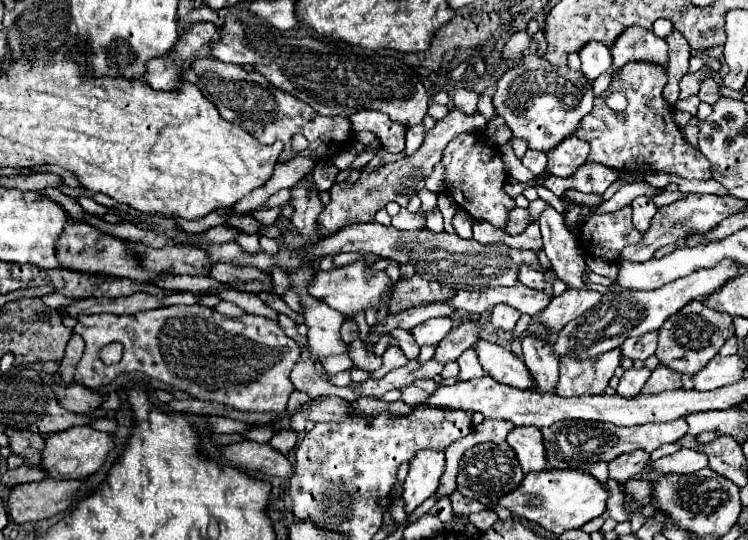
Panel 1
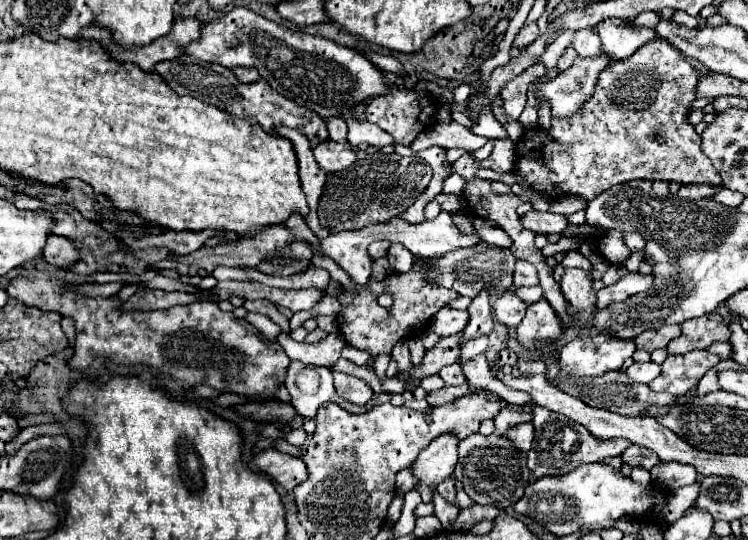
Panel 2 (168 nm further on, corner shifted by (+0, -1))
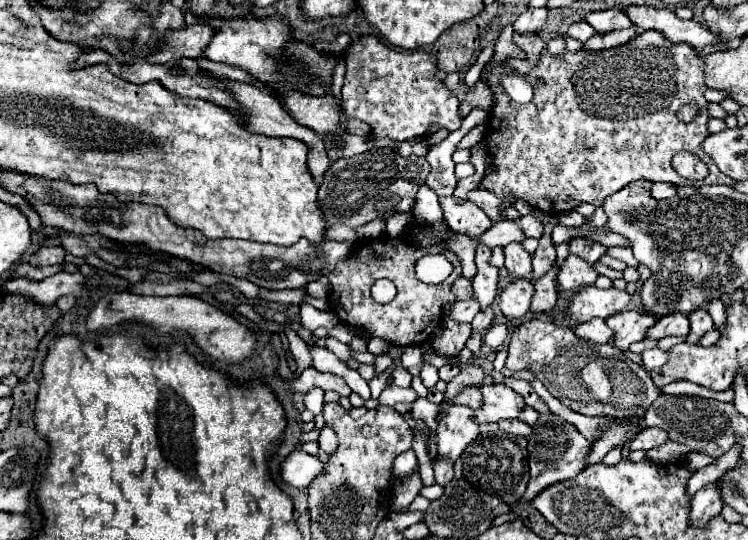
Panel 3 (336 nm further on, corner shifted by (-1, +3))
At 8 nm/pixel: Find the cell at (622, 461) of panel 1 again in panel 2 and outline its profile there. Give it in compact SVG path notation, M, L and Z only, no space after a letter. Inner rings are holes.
M629 446L623 454L621 454L623 462L627 462L631 468L635 466L641 466L645 470L651 470L655 464L659 464L659 458L653 450L647 450L647 448L641 448L641 446Z

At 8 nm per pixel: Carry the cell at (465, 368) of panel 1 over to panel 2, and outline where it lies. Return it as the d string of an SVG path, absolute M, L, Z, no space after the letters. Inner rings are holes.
M483 336L483 338L473 338L471 342L463 342L459 362L471 360L471 358L475 358L475 356L483 354L483 352L485 352L485 348L487 348L487 336Z

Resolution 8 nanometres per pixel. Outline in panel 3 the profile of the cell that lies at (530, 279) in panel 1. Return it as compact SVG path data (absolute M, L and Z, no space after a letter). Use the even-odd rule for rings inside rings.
M508 244L504 248L506 270L514 278L526 278L532 272L532 256L520 244Z

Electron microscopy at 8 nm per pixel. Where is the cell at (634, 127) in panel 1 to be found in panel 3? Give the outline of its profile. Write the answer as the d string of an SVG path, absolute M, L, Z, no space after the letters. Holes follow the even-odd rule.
M642 32L638 34L634 40L630 40L628 44L624 46L618 46L618 48L612 48L612 50L604 50L604 52L564 52L562 56L554 58L550 56L548 52L542 52L540 56L540 62L536 64L536 68L526 74L524 78L532 84L534 88L534 98L528 102L528 104L516 104L508 94L506 90L502 88L500 84L500 76L504 74L504 66L498 62L494 64L494 70L490 72L488 76L488 86L490 90L494 92L494 110L492 110L492 118L490 118L490 124L488 124L488 130L486 130L486 136L488 136L488 150L492 154L492 162L494 162L494 174L490 178L484 178L482 180L482 188L486 190L492 190L498 198L506 198L506 196L514 196L514 198L522 198L526 200L530 206L534 208L540 208L548 214L560 214L560 212L570 212L572 208L576 208L578 204L582 202L590 202L594 206L602 206L604 198L618 192L620 188L624 188L626 184L634 182L634 180L650 180L650 182L670 182L674 186L704 186L704 184L732 184L732 180L722 174L716 164L712 162L712 158L708 158L702 150L702 142L704 138L708 136L708 112L706 112L706 98L704 98L704 92L706 92L706 84L704 84L704 60L698 58L698 52L696 50L688 50L686 46L672 46L672 42L668 42L668 38L664 38L662 34L658 32ZM684 104L696 104L696 106L704 106L704 112L698 110L696 118L692 122L682 122L678 118L678 110L684 106ZM678 152L690 152L690 154L696 154L698 158L702 158L702 162L708 166L708 176L704 180L686 180L682 178L680 174L676 174L676 170L672 168L672 158L678 154Z

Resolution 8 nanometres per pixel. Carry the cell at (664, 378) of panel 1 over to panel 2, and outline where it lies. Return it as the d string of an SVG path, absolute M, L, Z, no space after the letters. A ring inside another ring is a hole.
M707 350L687 352L683 356L669 354L661 366L661 374L649 384L649 388L653 392L671 392L681 396L689 392L693 386L697 386L703 374L719 362L721 358Z

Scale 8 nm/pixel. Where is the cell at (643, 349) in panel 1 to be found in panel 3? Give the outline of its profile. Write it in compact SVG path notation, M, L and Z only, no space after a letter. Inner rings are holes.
M668 314L664 318L660 318L654 326L648 328L646 338L652 340L660 340L666 336L688 336L690 324L688 324L688 316L684 314Z

